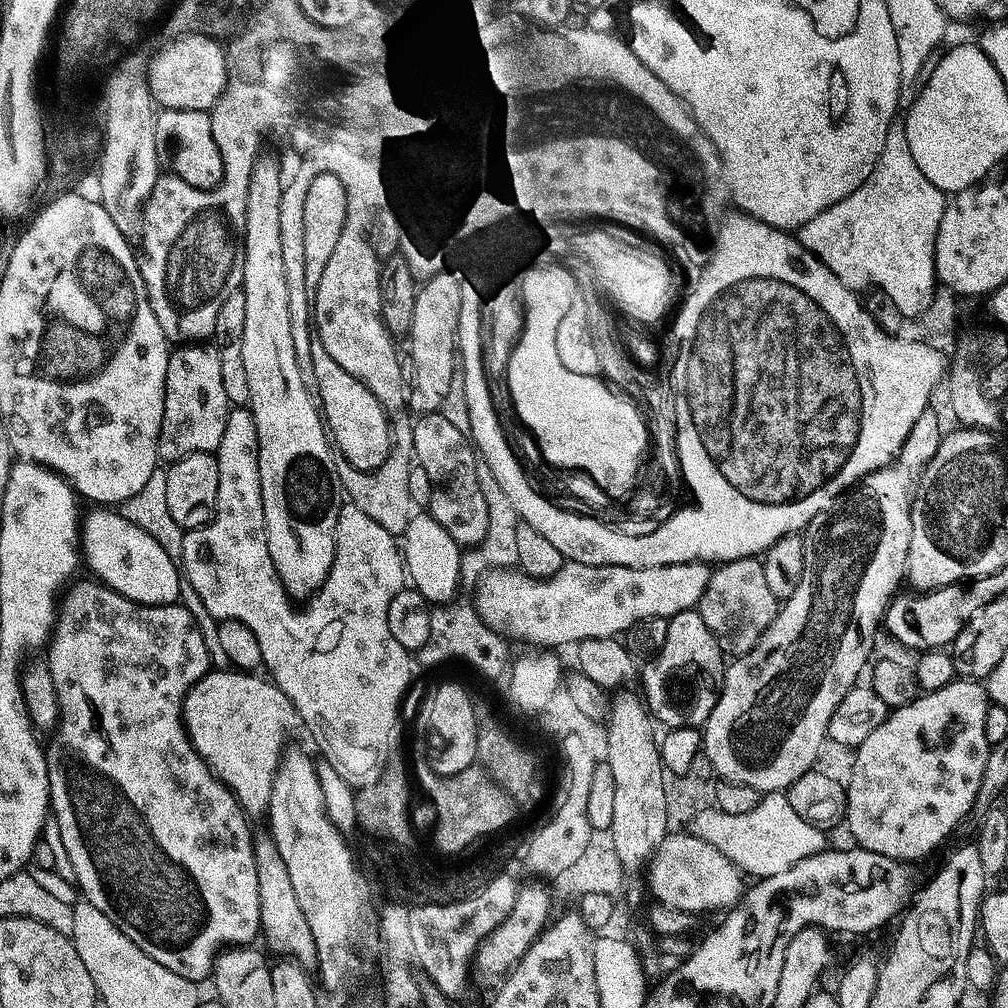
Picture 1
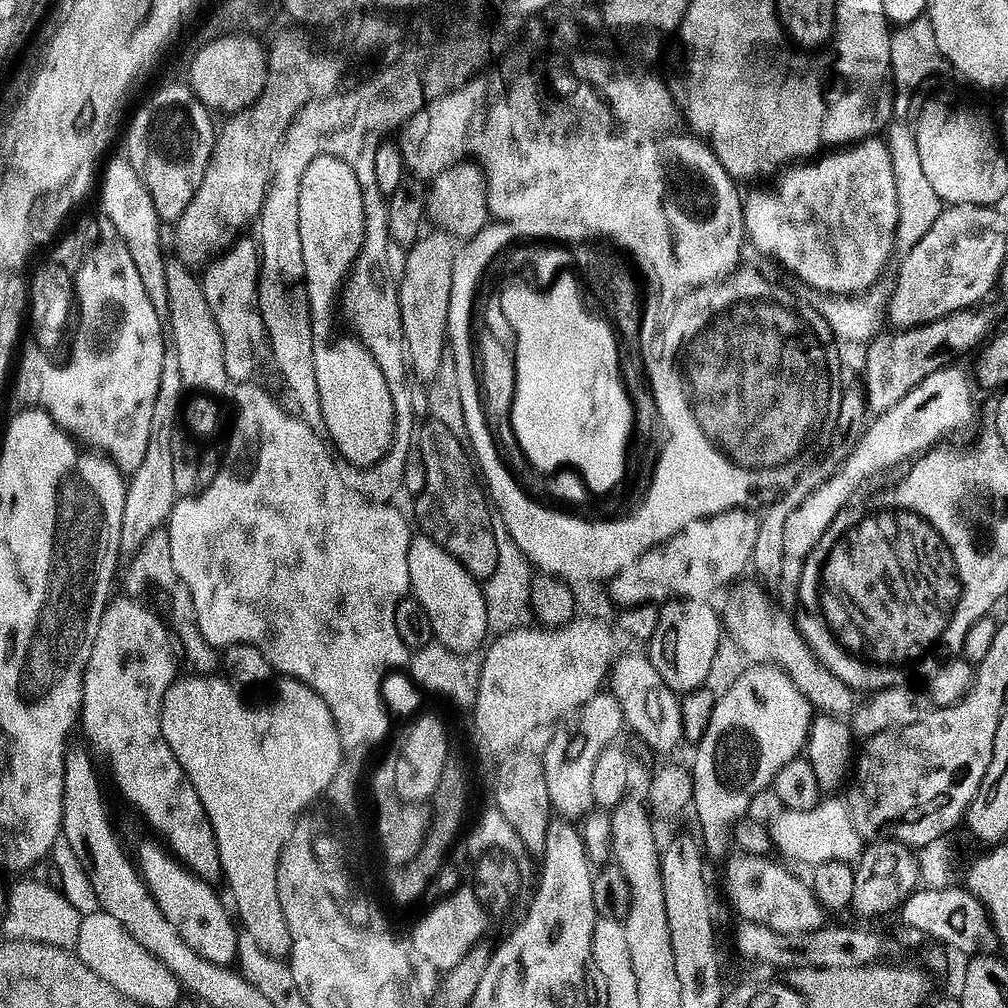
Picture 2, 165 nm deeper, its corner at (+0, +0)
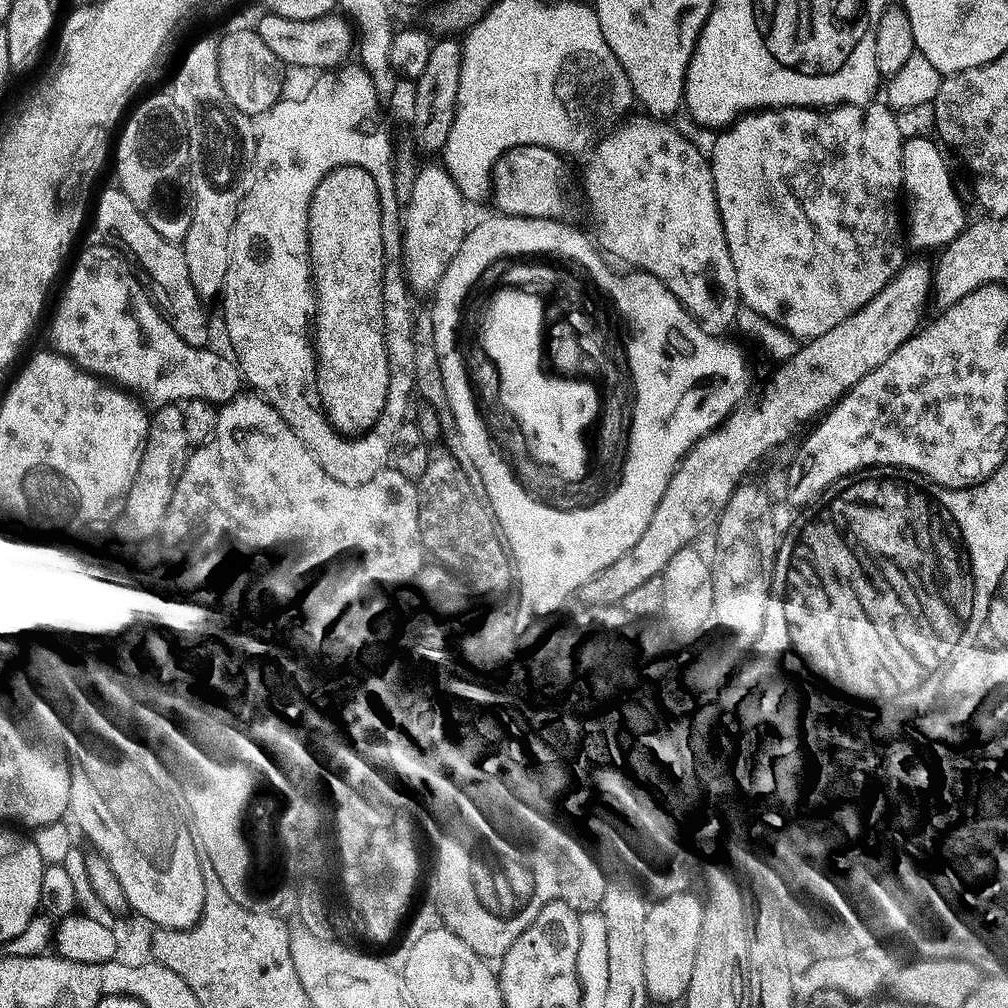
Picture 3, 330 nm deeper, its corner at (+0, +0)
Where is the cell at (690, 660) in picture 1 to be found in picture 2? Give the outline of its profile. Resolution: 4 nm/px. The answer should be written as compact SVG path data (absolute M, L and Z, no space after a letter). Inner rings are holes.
M707 599L703 600L674 600L665 603L660 608L660 621L658 630L654 638L650 641L650 659L654 669L662 674L663 681L666 682L670 690L679 694L697 692L699 688L706 685L710 678L710 666L713 665L714 654L718 650L719 642L722 637L722 616L719 611L711 608Z

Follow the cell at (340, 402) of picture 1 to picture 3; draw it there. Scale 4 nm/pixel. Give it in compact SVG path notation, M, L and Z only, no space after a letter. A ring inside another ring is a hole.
M335 168L318 186L310 202L309 250L316 286L316 385L328 421L341 436L367 436L386 410L390 394L390 358L387 354L383 312L384 231L378 182L364 169Z

